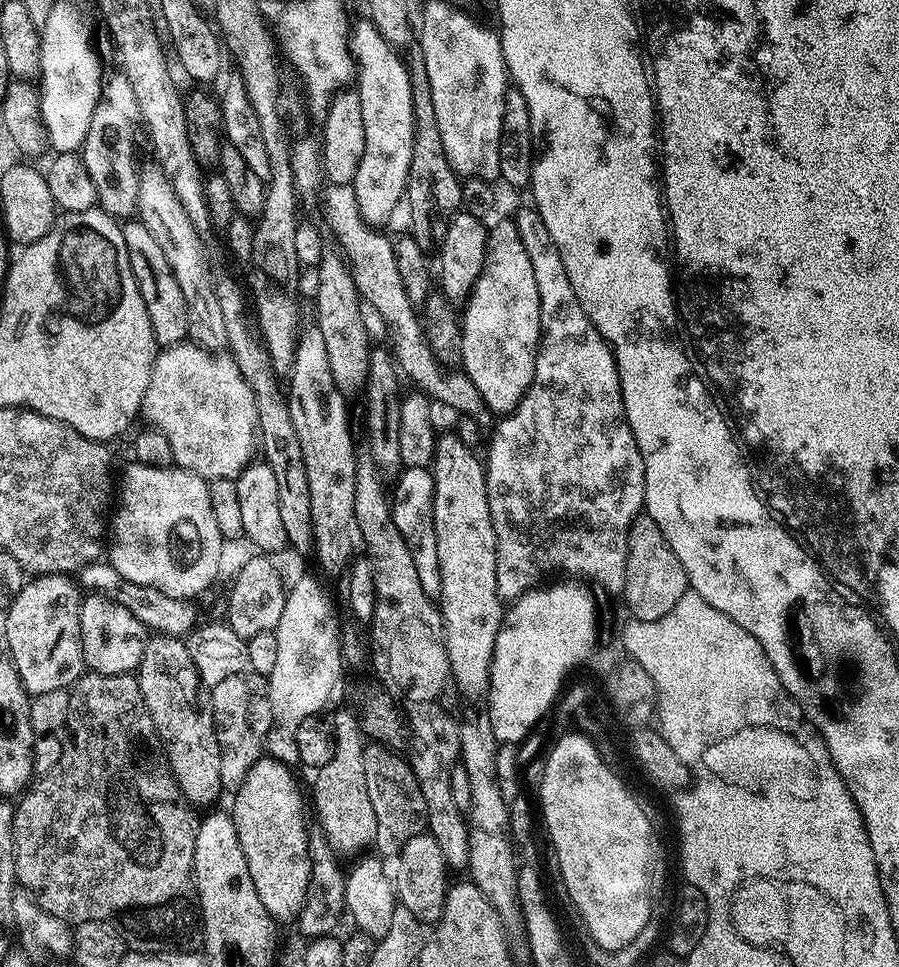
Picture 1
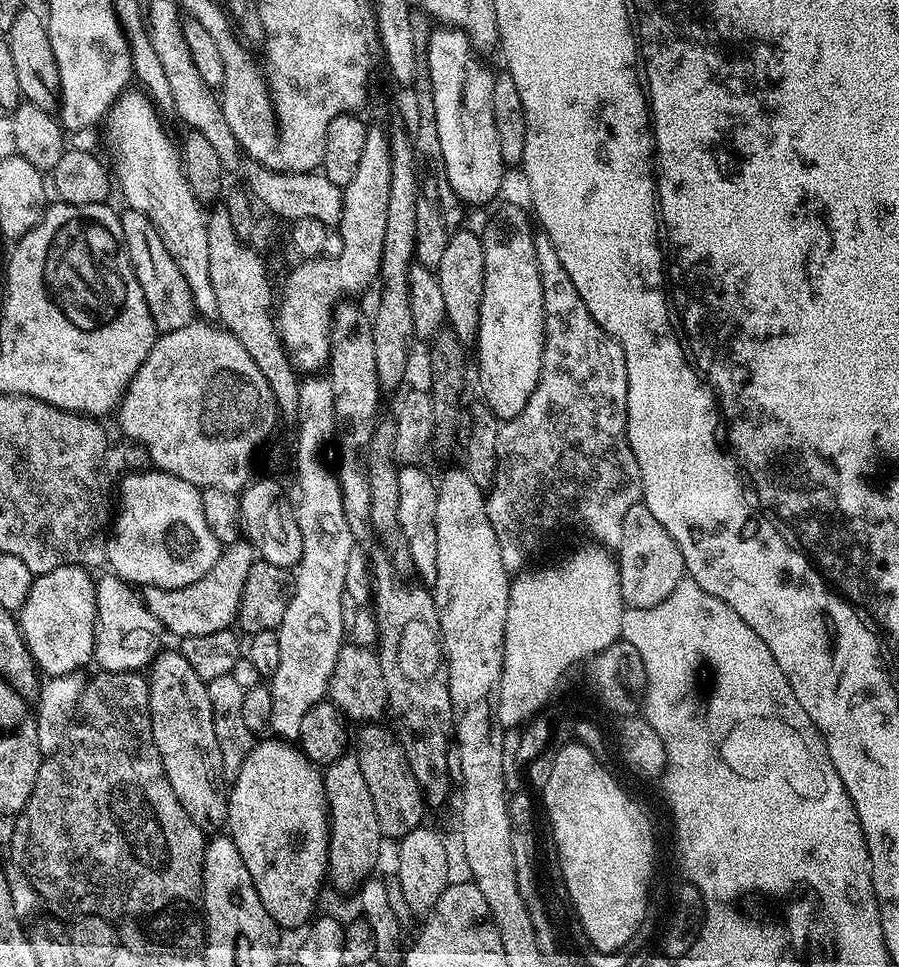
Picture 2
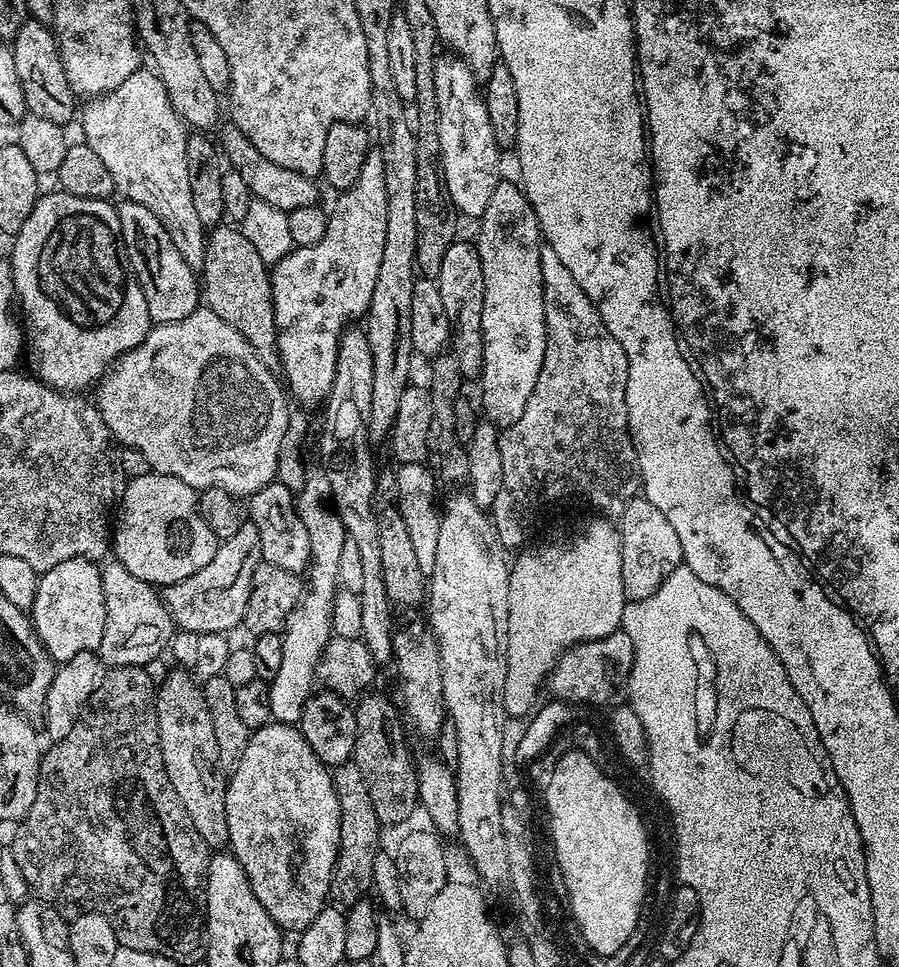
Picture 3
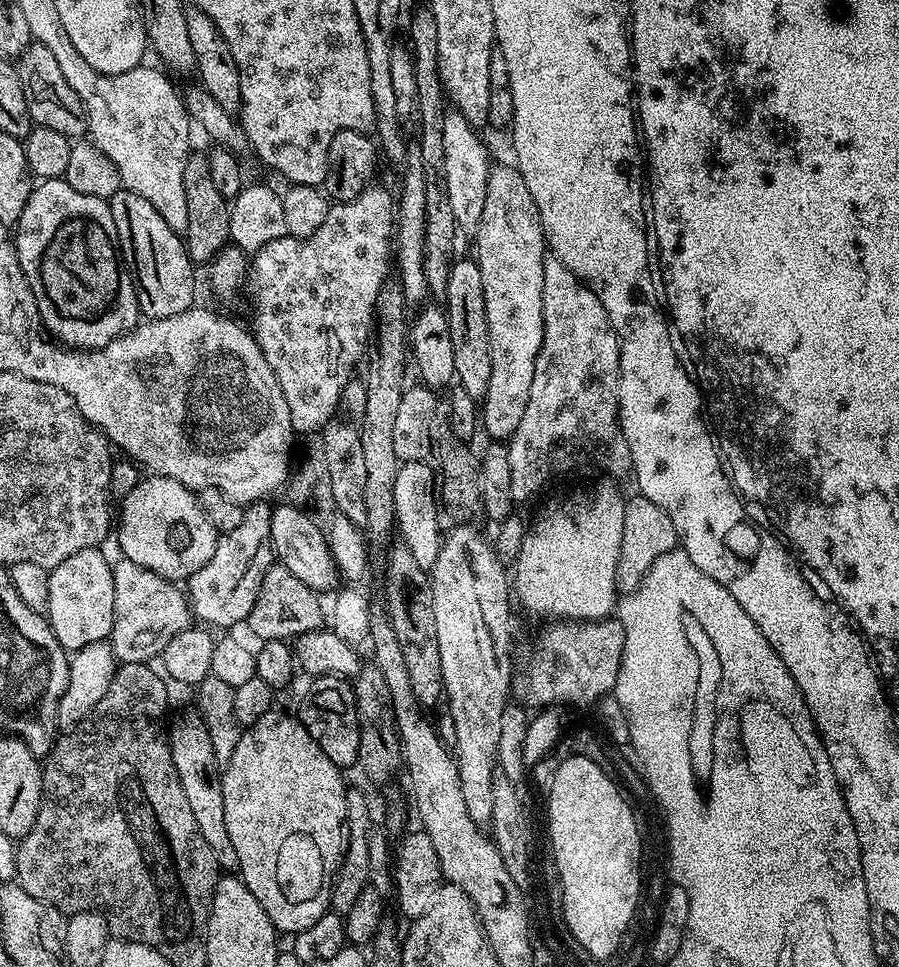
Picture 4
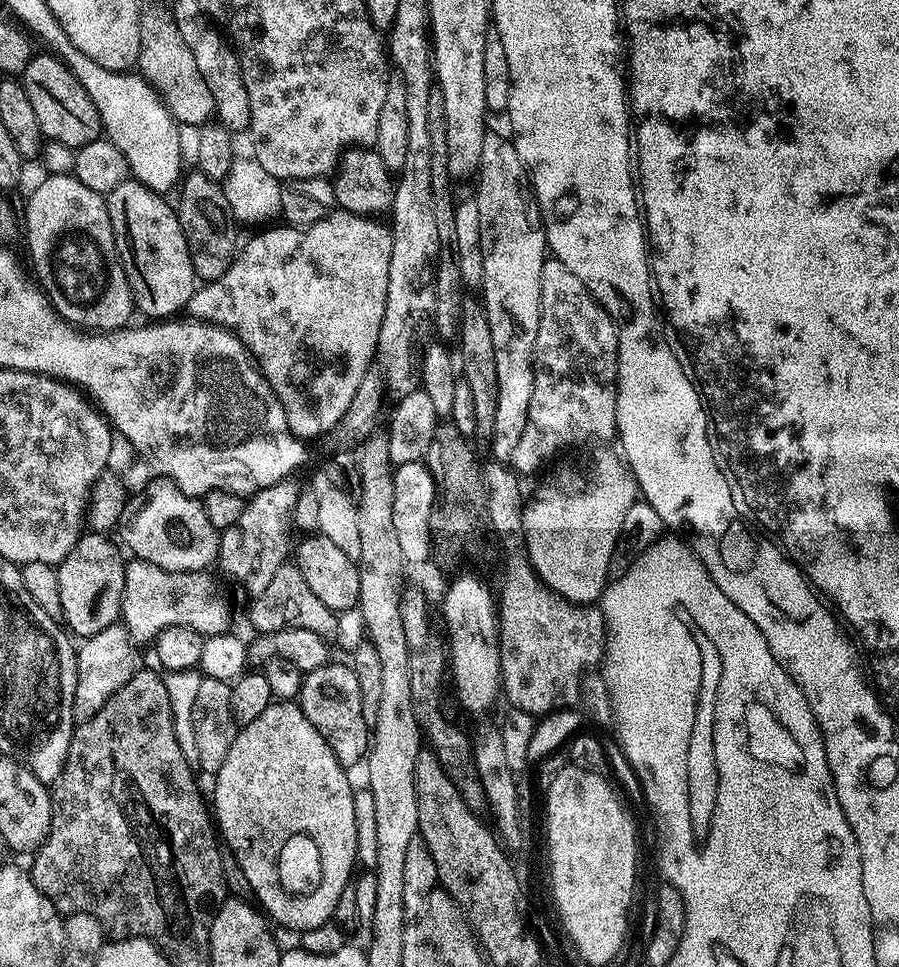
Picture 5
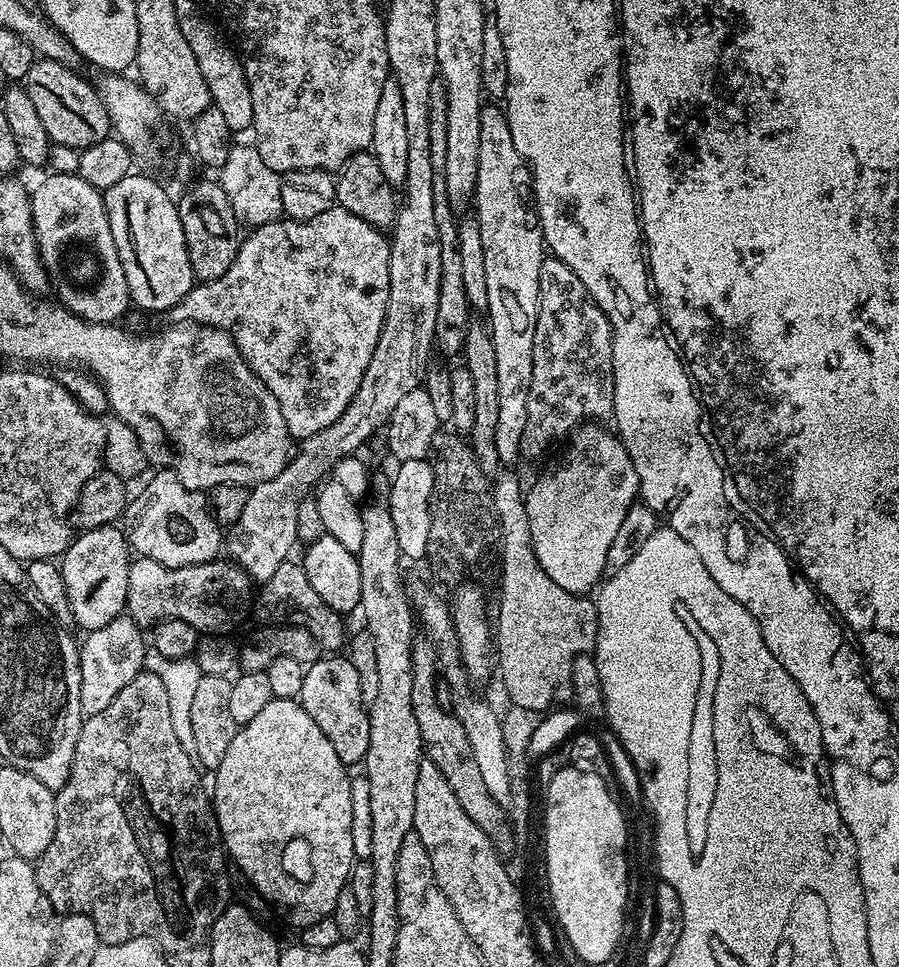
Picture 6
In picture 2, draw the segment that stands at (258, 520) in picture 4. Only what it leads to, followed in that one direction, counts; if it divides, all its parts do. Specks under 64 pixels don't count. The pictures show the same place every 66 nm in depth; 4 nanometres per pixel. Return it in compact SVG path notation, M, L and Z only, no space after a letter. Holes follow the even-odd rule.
M241 538L235 544L229 544L221 551L218 562L198 582L190 582L190 586L181 588L144 588L142 595L144 605L158 618L158 622L165 633L176 635L176 638L193 636L194 634L214 634L231 629L237 623L240 614L240 599L242 598L242 586L246 586L246 574L250 574L250 566L254 562L254 549L247 539Z

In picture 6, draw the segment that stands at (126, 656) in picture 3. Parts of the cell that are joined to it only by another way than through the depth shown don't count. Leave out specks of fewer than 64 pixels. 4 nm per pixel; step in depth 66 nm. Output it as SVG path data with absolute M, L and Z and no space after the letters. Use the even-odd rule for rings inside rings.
M145 556L133 559L130 566L130 586L128 587L127 615L131 616L141 626L155 625L162 620L181 620L190 622L197 630L203 630L208 634L216 634L224 628L236 616L236 611L244 604L248 596L248 584L250 577L239 564L229 562L224 558L209 560L207 564L191 564L181 568L162 566L162 562L154 562L154 558Z

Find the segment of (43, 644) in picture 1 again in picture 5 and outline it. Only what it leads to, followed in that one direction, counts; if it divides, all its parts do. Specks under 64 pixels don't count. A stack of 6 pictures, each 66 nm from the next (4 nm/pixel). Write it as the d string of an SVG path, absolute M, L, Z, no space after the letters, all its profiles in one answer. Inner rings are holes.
M93 531L81 535L76 547L56 568L60 616L73 637L93 636L121 619L126 560L120 557L121 549L116 549L108 539L107 535Z

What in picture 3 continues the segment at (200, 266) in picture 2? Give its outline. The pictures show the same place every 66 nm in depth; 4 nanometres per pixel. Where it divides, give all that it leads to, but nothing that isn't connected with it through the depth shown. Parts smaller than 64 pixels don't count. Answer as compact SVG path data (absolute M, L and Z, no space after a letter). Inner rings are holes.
M152 70L130 74L122 86L105 92L83 105L83 143L102 158L110 170L115 191L123 199L133 200L150 210L166 226L170 242L178 246L178 254L193 270L204 267L206 229L194 214L194 198L190 198L190 170L186 170L186 125L174 110L166 94L166 86Z

